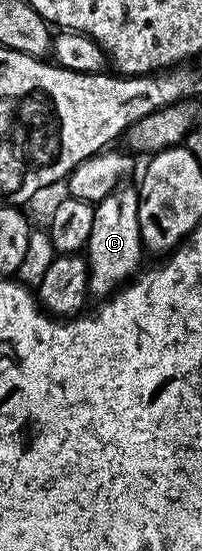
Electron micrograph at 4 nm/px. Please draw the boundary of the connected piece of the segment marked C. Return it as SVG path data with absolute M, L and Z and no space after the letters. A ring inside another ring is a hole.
M129 185L114 189L92 209L90 237L86 244L88 289L93 296L107 297L123 288L141 270L140 254L146 251L146 239L140 236L140 195Z

